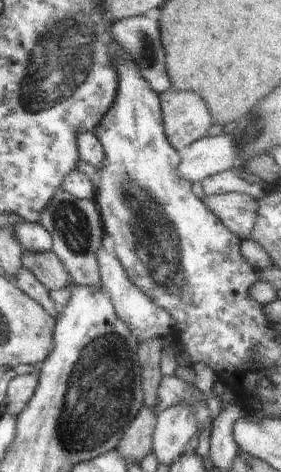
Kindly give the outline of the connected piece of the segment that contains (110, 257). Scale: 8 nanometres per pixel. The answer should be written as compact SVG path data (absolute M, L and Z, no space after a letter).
M104 233L102 244L96 252L96 258L99 266L100 283L103 288L108 292L108 296L112 298L112 304L116 314L120 320L132 330L132 334L137 337L137 340L148 340L148 338L162 338L172 337L171 332L174 330L175 322L172 320L167 310L160 308L154 304L139 288L136 288L122 266L116 252L114 252L114 238Z

